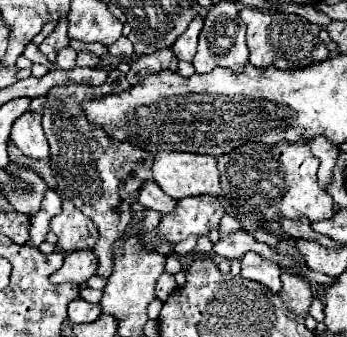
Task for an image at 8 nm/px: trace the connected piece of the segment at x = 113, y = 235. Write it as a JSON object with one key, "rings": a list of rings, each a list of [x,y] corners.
{"rings":[[[113,69],[107,81],[99,87],[91,85],[63,85],[53,87],[47,93],[47,103],[43,107],[43,131],[51,147],[51,169],[59,183],[57,193],[61,199],[69,199],[79,211],[83,211],[99,229],[99,241],[93,253],[99,259],[97,275],[109,277],[113,269],[113,251],[111,245],[119,239],[131,221],[131,203],[137,201],[137,189],[151,179],[153,155],[129,141],[117,141],[109,137],[103,127],[87,121],[83,103],[99,101],[111,93],[127,91],[131,85],[125,79],[125,73]]]}

